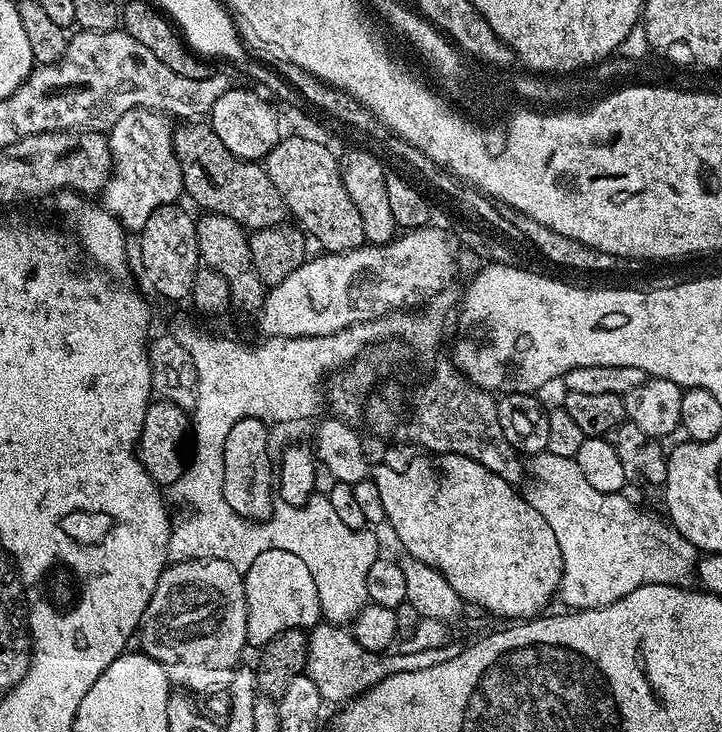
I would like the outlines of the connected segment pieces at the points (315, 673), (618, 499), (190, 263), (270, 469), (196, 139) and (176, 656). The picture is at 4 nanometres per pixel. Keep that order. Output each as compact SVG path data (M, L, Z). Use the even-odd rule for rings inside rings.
M321 622L308 632L308 667L306 675L318 686L321 701L337 706L355 697L357 693L367 690L382 678L402 674L403 672L421 672L430 670L430 666L438 666L442 662L450 662L464 652L465 645L459 644L455 638L437 648L421 650L418 653L400 652L393 654L377 654L365 651L356 641L347 627Z
M547 450L531 457L526 464L528 490L523 497L529 500L550 522L550 530L558 538L558 546L562 550L562 578L558 600L568 610L585 608L601 608L610 606L622 598L626 598L638 586L643 584L683 585L693 579L698 563L698 550L667 519L659 520L648 512L643 512L636 504L631 504L626 495L620 492L602 493L594 490L583 478L582 470L574 458L562 458L558 454L550 454Z
M179 203L167 204L154 210L143 229L140 238L140 264L148 284L160 296L168 300L187 301L192 295L194 274L202 261L196 241L196 222L193 213L180 208Z
M256 418L239 419L223 442L223 494L232 510L248 520L266 521L276 506L274 458L270 454L269 425Z
M181 123L172 133L172 145L182 170L184 192L200 207L200 210L214 214L226 214L226 218L234 218L234 222L241 224L245 230L279 228L287 221L284 219L289 219L290 213L286 202L282 198L282 194L278 194L278 186L274 186L274 182L270 182L268 171L255 160L243 160L230 154L230 150L226 150L226 146L222 146L218 134L214 134L211 123Z
M177 560L169 563L161 572L158 578L158 586L154 590L154 594L150 598L150 602L146 606L146 610L140 615L140 627L138 629L138 640L140 636L139 647L150 658L154 658L154 662L158 662L166 670L169 681L173 685L179 686L181 689L187 690L189 693L207 694L216 689L227 689L228 684L234 678L234 670L241 667L242 660L240 655L246 651L248 643L246 634L247 608L246 608L246 590L244 589L244 577L238 571L234 570L234 566L230 566L221 560Z

